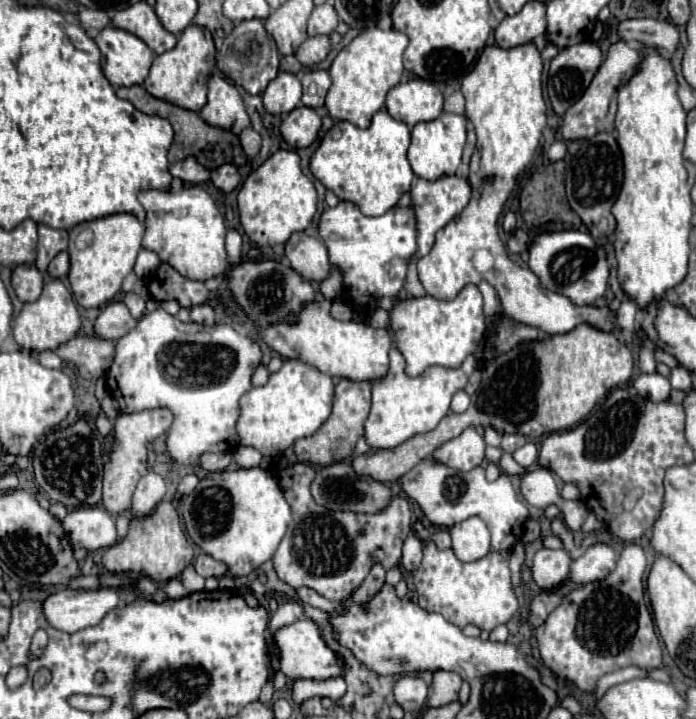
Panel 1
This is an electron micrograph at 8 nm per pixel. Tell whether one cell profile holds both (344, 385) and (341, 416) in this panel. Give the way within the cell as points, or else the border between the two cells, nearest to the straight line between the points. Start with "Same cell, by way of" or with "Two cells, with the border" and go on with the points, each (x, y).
Same cell, by way of (339, 395)

